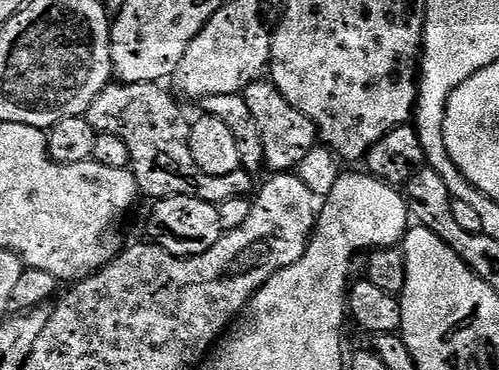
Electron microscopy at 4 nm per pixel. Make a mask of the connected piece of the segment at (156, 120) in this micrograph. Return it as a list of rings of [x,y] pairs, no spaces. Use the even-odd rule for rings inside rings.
[[[112,81],[100,92],[96,101],[92,101],[92,105],[86,110],[85,119],[95,127],[97,132],[103,135],[115,135],[124,140],[130,149],[130,162],[134,176],[138,178],[138,186],[145,196],[151,195],[151,200],[157,201],[177,195],[195,195],[200,197],[200,201],[220,205],[224,201],[232,201],[232,197],[245,199],[253,196],[256,183],[254,187],[255,176],[251,172],[239,169],[227,175],[209,175],[195,165],[190,148],[191,120],[186,119],[185,109],[174,100],[175,92],[171,91],[162,83]]]

